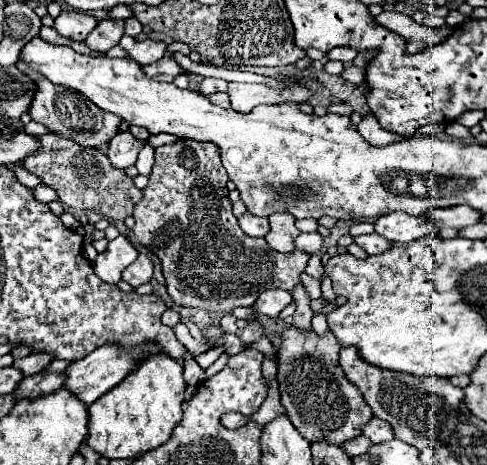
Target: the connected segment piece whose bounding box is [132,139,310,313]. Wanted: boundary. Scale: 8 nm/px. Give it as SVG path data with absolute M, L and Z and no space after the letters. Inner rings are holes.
M182 139L154 149L154 167L148 177L148 185L142 189L144 197L134 207L136 225L132 231L142 245L160 257L168 293L174 303L182 307L200 307L216 313L230 313L234 307L252 307L258 295L266 289L280 287L290 291L300 281L300 273L310 259L310 255L300 249L278 253L268 247L262 237L250 237L240 231L228 199L226 181L228 175L220 163L220 153L210 142L196 143L192 139Z

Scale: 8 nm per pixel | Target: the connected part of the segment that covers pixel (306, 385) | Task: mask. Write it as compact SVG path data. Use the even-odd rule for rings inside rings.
M294 325L282 329L282 343L278 347L278 385L282 405L286 407L292 425L310 441L328 441L342 445L348 439L362 435L364 423L372 419L372 411L362 393L350 383L338 363L340 343L332 331L316 335L314 331L302 331Z

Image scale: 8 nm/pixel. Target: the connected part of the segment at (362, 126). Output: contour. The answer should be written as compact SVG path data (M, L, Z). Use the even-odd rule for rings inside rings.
M368 113L368 115L362 115L362 121L358 123L358 131L360 135L376 145L376 147L382 147L384 143L394 143L394 141L400 141L402 137L400 135L392 135L388 131L384 131L380 125L378 125L378 119L374 117L374 113Z

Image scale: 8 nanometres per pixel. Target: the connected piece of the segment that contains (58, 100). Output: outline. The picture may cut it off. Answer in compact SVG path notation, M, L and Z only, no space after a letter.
M22 57L16 61L16 67L28 75L34 83L36 83L36 91L34 91L34 99L30 103L30 117L36 121L36 123L42 123L44 127L48 127L52 133L58 133L58 135L64 135L64 137L70 137L74 139L76 143L80 143L82 147L100 147L104 143L108 143L108 139L112 139L112 135L116 135L116 131L120 129L120 123L122 119L112 115L112 113L106 113L106 111L100 111L98 107L94 107L90 103L90 99L86 99L84 95L80 95L78 91L72 91L68 87L62 87L62 85L54 85L52 81L48 81L42 73L30 69Z

